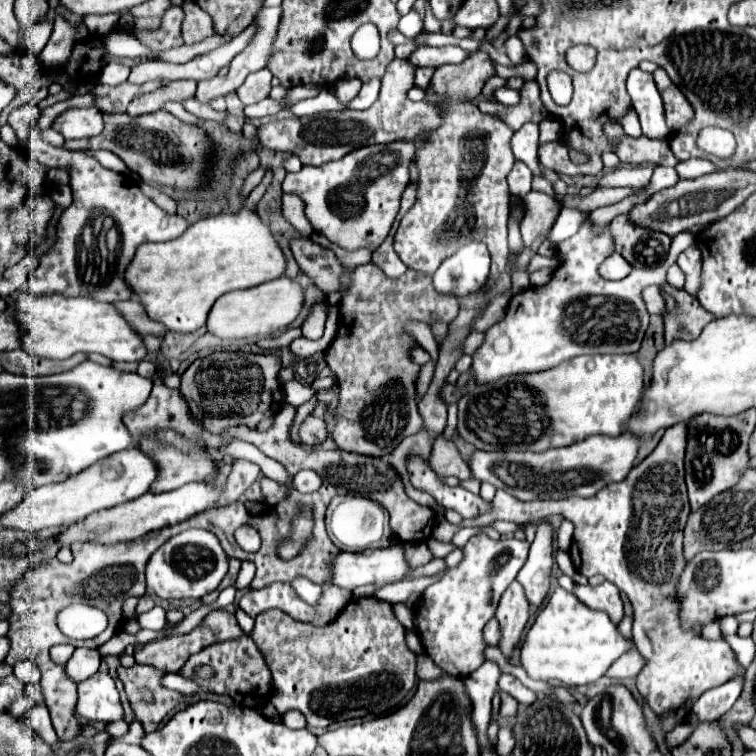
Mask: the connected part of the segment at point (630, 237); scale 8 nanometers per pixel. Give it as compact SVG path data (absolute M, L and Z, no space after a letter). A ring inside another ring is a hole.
M620 214L610 224L616 240L616 252L620 252L634 268L656 266L666 260L670 248L670 236L636 226L628 220L628 214Z

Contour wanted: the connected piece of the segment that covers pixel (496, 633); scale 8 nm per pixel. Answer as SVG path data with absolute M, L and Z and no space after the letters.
M492 618L492 620L486 624L486 628L484 628L484 638L488 640L490 646L496 646L496 644L498 644L498 640L500 640L500 624L498 624L496 618Z

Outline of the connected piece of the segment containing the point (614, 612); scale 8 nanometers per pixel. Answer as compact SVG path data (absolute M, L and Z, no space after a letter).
M604 582L600 586L590 586L590 584L580 586L580 584L576 584L574 596L578 600L582 600L588 608L604 610L614 624L620 624L620 620L624 618L620 590L616 586L612 586L610 582Z

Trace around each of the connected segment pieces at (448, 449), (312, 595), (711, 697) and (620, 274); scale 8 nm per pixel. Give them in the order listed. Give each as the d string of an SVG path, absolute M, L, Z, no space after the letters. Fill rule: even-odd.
M442 434L436 436L430 452L430 464L440 476L456 476L460 480L470 478L468 464L458 454L458 448L452 440L446 440Z
M296 578L296 580L292 580L292 586L296 588L298 596L300 596L304 602L308 602L310 606L318 604L318 600L320 600L320 596L322 596L322 586L320 586L320 584L314 584L314 582L304 580L304 578Z
M730 680L724 686L706 690L698 698L698 702L692 706L692 712L696 714L696 718L700 722L722 718L732 708L732 704L738 700L738 696L742 692L742 684L744 684L742 680Z
M612 254L604 260L604 264L600 266L600 274L606 278L606 280L622 280L626 278L628 274L632 272L632 266L620 256L620 254Z

